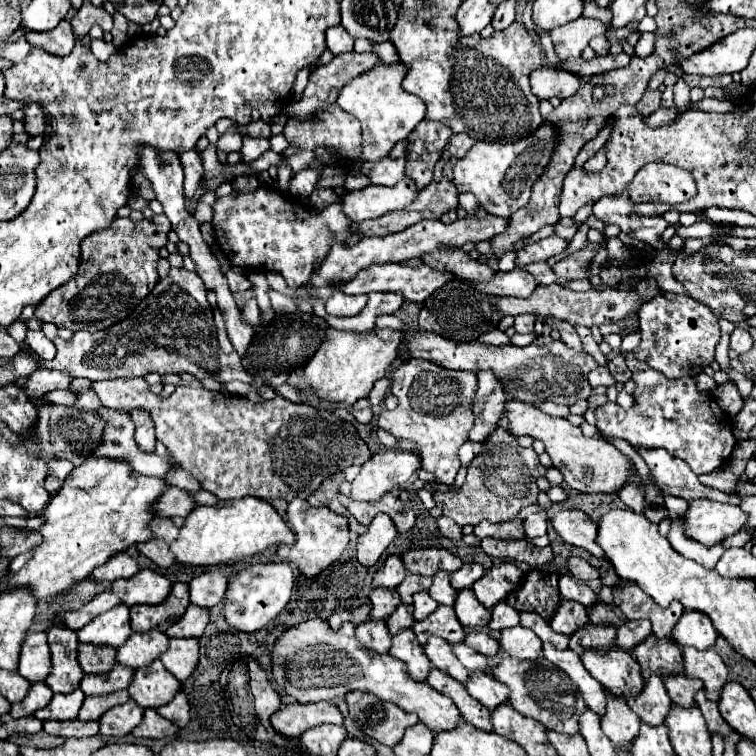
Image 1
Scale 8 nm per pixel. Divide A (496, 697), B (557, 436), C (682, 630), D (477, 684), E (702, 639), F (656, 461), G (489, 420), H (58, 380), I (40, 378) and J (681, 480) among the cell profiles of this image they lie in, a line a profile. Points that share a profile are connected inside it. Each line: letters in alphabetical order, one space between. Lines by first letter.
A D
B
C E
F J
G
H I

